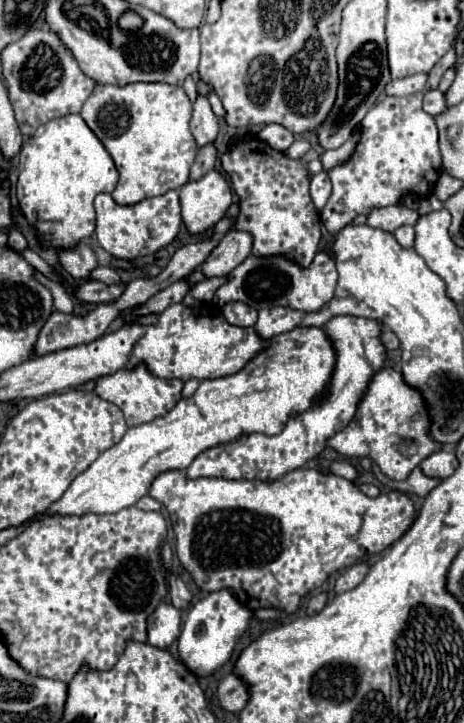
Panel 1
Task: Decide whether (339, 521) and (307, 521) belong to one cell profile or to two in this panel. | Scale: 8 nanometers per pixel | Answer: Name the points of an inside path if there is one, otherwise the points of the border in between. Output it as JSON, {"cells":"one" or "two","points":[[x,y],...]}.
{"cells":"one","points":[[313,506],[302,508]]}

